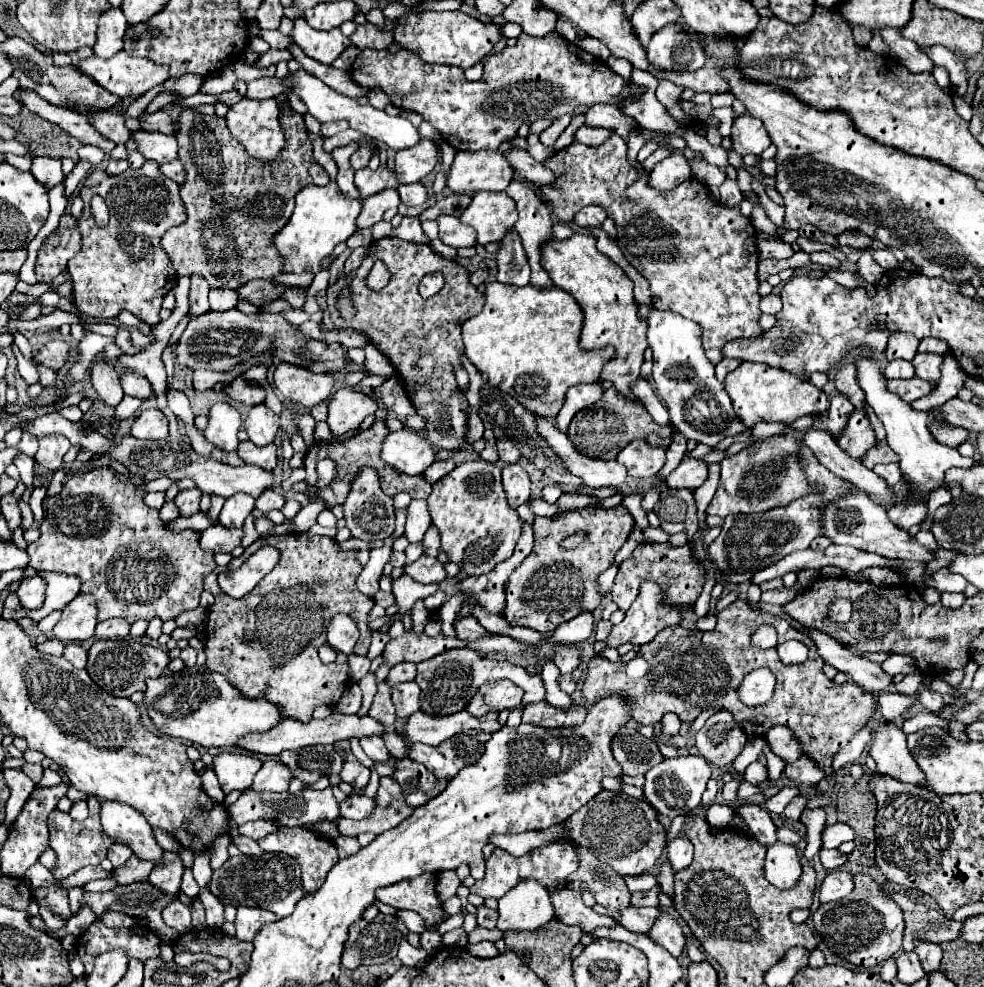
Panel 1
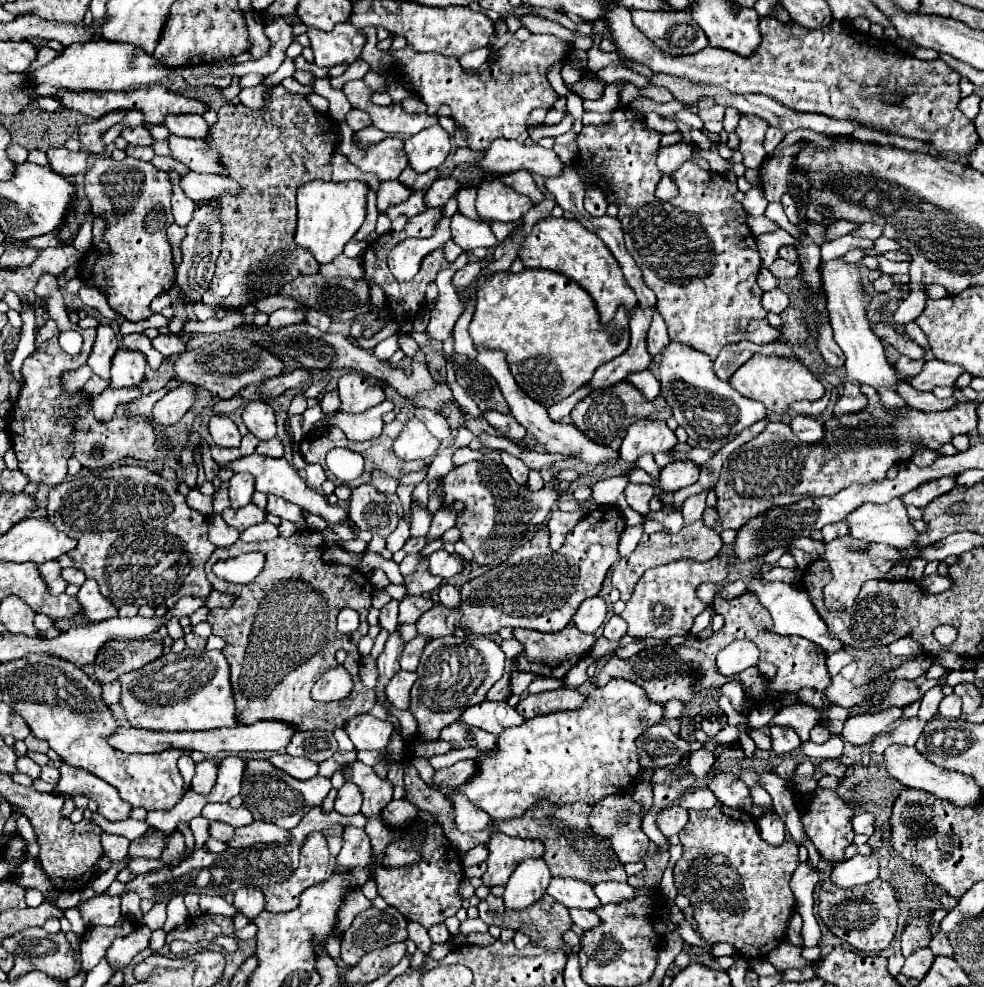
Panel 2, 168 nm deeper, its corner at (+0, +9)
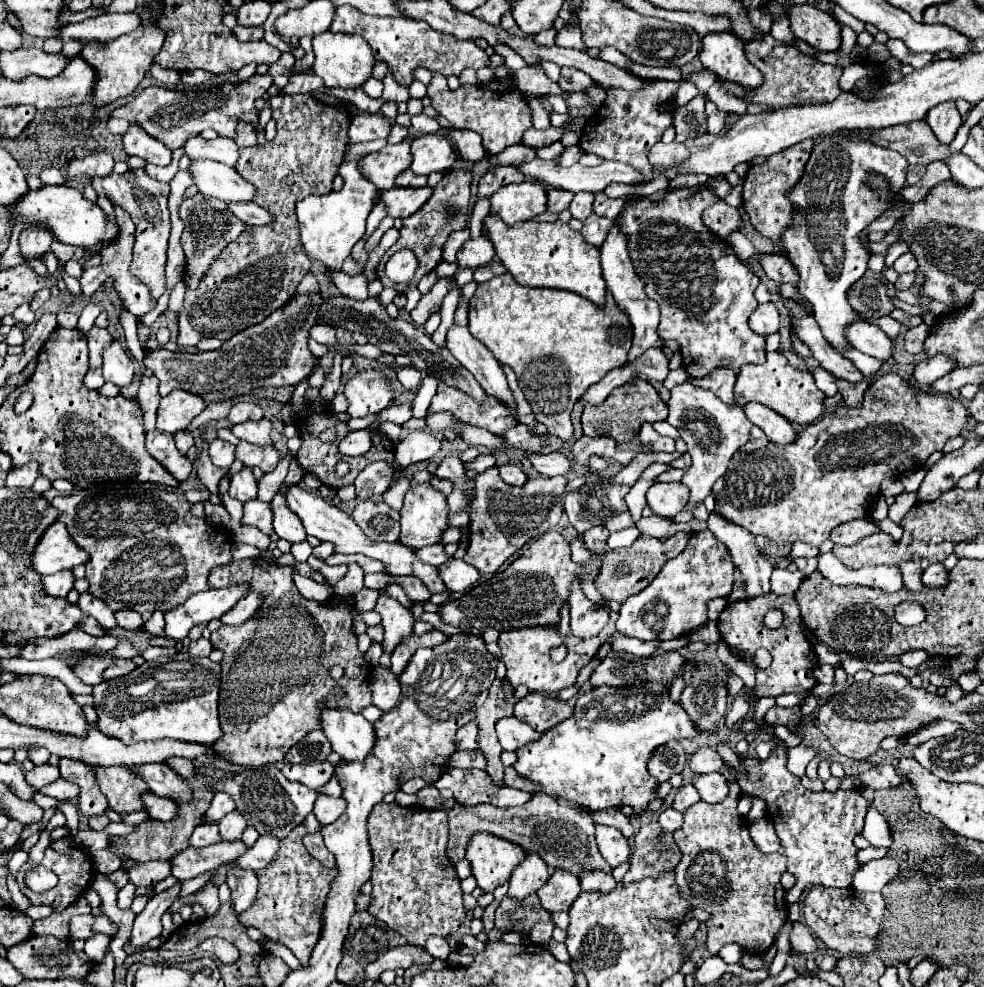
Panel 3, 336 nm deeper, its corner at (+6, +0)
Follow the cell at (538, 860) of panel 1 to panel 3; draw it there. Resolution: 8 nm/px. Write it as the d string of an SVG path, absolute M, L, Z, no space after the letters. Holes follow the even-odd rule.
M490 833L474 835L470 847L466 849L472 875L486 893L492 893L498 885L508 883L510 873L524 861L524 857L526 851L520 845L502 841Z

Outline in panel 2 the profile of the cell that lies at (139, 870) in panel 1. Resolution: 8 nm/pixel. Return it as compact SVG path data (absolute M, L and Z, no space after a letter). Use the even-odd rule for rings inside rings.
M150 828L144 836L136 838L134 842L130 842L130 856L132 858L160 858L162 850L166 848L166 842L168 842L168 834L164 834L162 830L156 830L156 828Z

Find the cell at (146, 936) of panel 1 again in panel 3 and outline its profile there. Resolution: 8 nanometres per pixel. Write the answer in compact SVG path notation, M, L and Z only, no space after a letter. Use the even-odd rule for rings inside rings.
M98 935L98 937L90 937L90 939L86 939L84 953L88 955L88 959L90 959L92 963L102 963L102 959L106 957L110 939L112 939L112 937L108 937L108 935Z

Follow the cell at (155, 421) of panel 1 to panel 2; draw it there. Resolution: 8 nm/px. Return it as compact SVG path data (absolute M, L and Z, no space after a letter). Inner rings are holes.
M182 384L174 390L170 390L164 398L160 398L154 404L152 418L154 426L166 428L170 424L176 424L196 402L196 386L194 384Z

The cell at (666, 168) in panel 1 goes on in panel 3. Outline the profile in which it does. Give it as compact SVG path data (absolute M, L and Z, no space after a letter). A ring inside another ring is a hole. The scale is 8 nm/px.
M656 143L648 157L650 157L652 167L674 167L674 165L680 165L682 161L686 161L686 157L690 157L690 153L682 143L668 143L668 145Z

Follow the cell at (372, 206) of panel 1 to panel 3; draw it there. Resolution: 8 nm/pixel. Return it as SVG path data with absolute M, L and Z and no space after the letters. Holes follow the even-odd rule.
M392 187L388 191L380 193L380 203L386 207L386 213L390 217L410 217L416 213L424 203L426 197L430 197L432 189L430 187L420 187L420 189L402 189L402 187Z

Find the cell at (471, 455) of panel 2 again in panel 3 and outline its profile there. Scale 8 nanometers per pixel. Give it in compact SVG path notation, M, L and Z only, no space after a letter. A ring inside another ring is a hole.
M480 453L476 459L472 459L472 461L466 461L466 463L464 463L464 467L466 467L466 469L476 471L476 473L486 471L486 469L488 469L488 467L492 467L492 465L496 465L496 457L494 457L492 453Z

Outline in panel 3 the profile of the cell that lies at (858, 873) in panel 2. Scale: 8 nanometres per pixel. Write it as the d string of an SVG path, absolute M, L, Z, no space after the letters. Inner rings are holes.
M882 857L876 861L868 861L860 865L860 869L852 877L852 889L866 893L866 891L882 891L882 887L894 879L898 873L898 861L890 857Z

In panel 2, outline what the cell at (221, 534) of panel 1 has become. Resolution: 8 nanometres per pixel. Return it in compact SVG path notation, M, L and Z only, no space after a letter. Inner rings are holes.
M254 502L246 504L244 508L238 508L238 510L234 510L234 508L226 508L226 510L222 512L226 524L234 526L234 528L240 530L240 532L246 530L248 526L254 526L254 524L264 522L264 520L266 520L266 514L268 514L266 508L258 508Z

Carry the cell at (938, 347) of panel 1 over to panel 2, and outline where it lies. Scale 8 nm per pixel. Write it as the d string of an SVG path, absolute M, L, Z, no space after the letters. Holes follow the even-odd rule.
M912 320L912 322L908 322L906 324L906 334L916 342L916 344L920 344L922 348L926 348L926 352L928 352L928 340L926 340L926 336L924 336L924 332L918 328L918 324Z

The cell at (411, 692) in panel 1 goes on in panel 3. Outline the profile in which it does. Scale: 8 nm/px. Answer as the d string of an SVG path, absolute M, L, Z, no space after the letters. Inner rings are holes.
M376 667L376 675L374 675L372 683L370 683L370 689L372 689L374 705L378 709L382 709L384 713L388 709L394 709L394 705L400 699L400 681L390 669Z

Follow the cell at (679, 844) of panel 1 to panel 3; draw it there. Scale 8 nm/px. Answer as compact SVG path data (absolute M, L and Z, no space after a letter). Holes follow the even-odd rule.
M668 807L668 809L664 809L664 811L660 813L658 823L660 823L660 827L662 827L666 833L674 833L674 831L680 829L683 823L683 814Z

